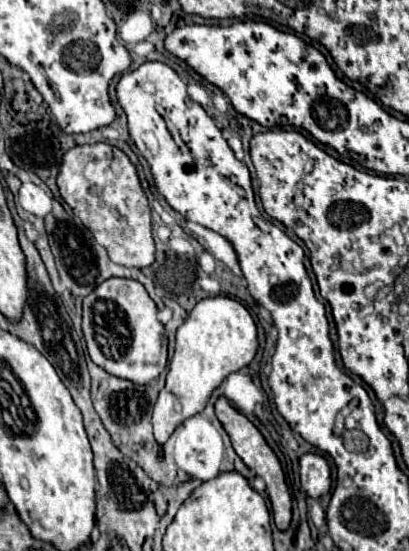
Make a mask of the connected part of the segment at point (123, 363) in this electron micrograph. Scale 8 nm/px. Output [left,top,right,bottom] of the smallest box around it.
[83,277,167,385]

